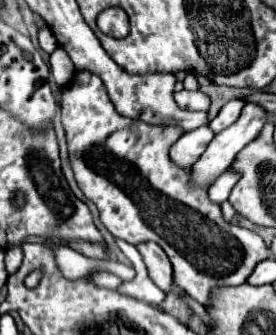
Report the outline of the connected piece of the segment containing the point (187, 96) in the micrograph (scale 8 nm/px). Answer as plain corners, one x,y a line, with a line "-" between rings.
180,91
174,93
174,99
178,103
178,107
182,109
190,109
190,111
208,111
210,107
210,97
202,91

